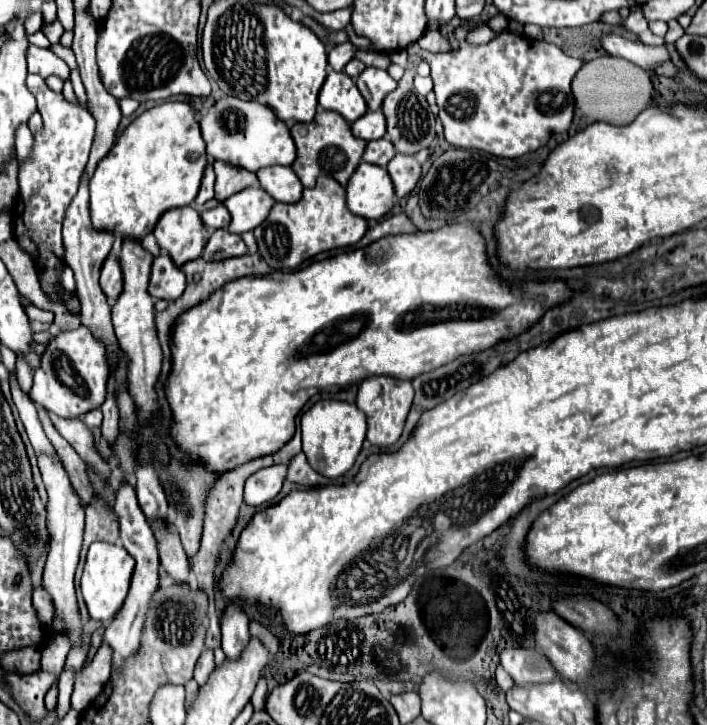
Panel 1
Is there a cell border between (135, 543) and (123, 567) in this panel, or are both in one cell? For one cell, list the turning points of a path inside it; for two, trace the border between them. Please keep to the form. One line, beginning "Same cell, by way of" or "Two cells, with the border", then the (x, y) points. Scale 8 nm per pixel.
Two cells, with the border (105, 624), (112, 621), (123, 607), (136, 564), (129, 551), (119, 542)

